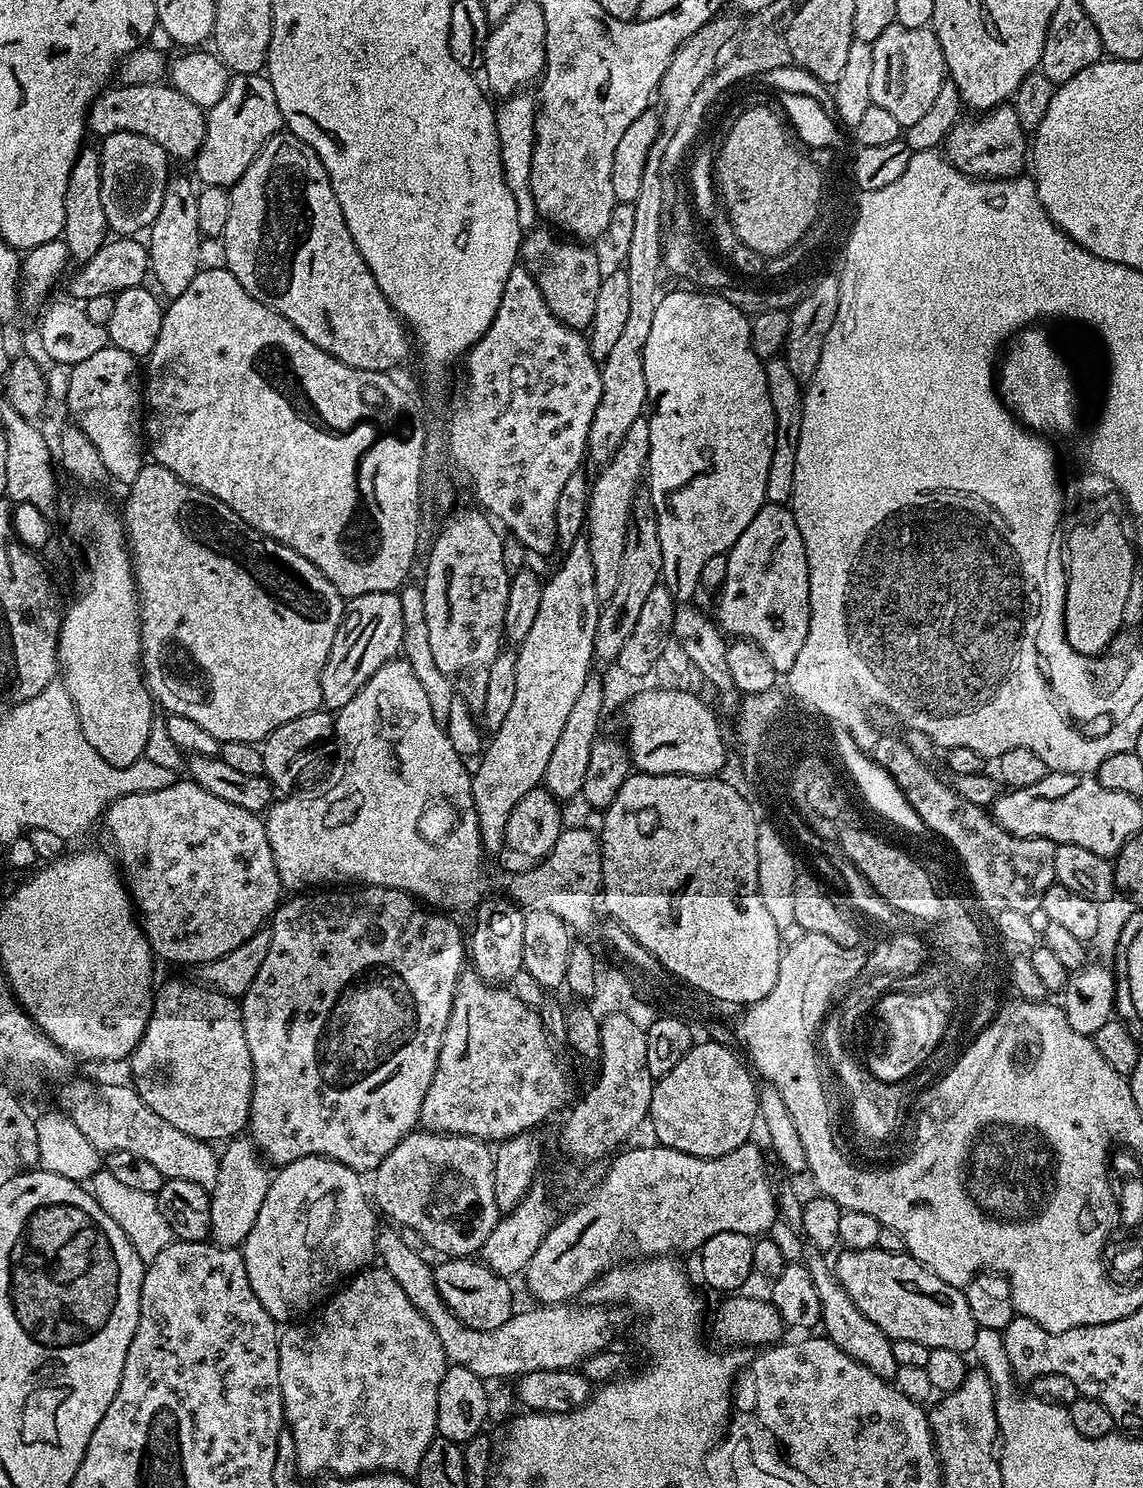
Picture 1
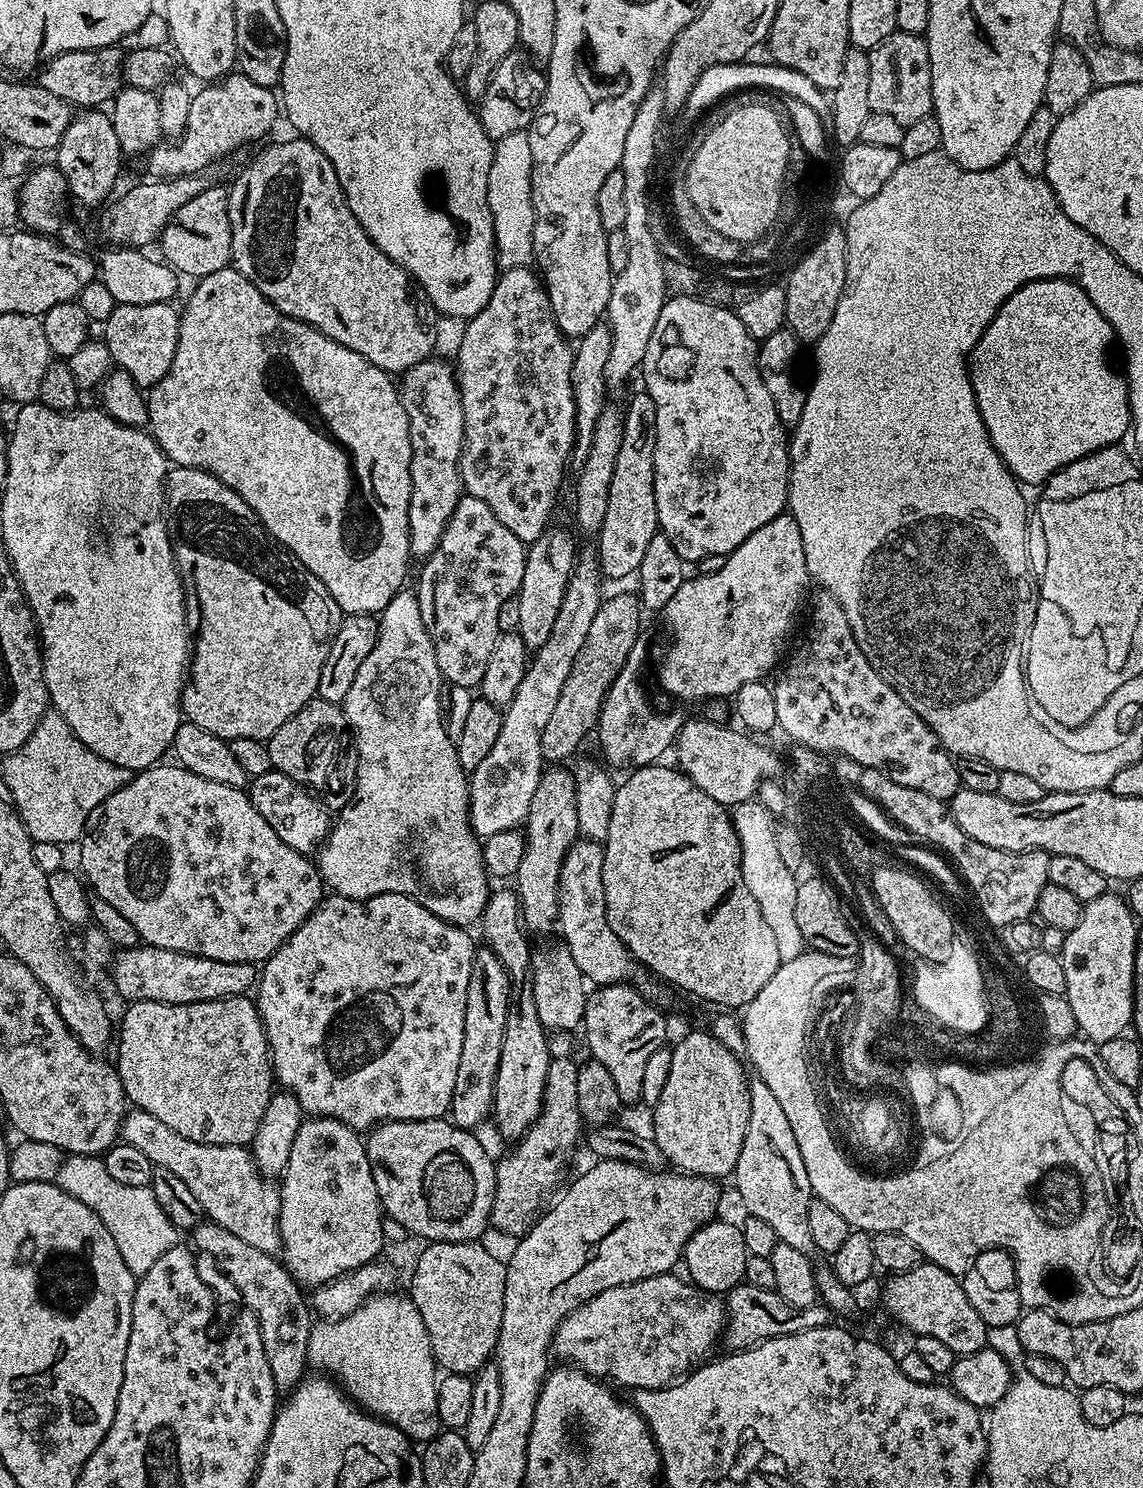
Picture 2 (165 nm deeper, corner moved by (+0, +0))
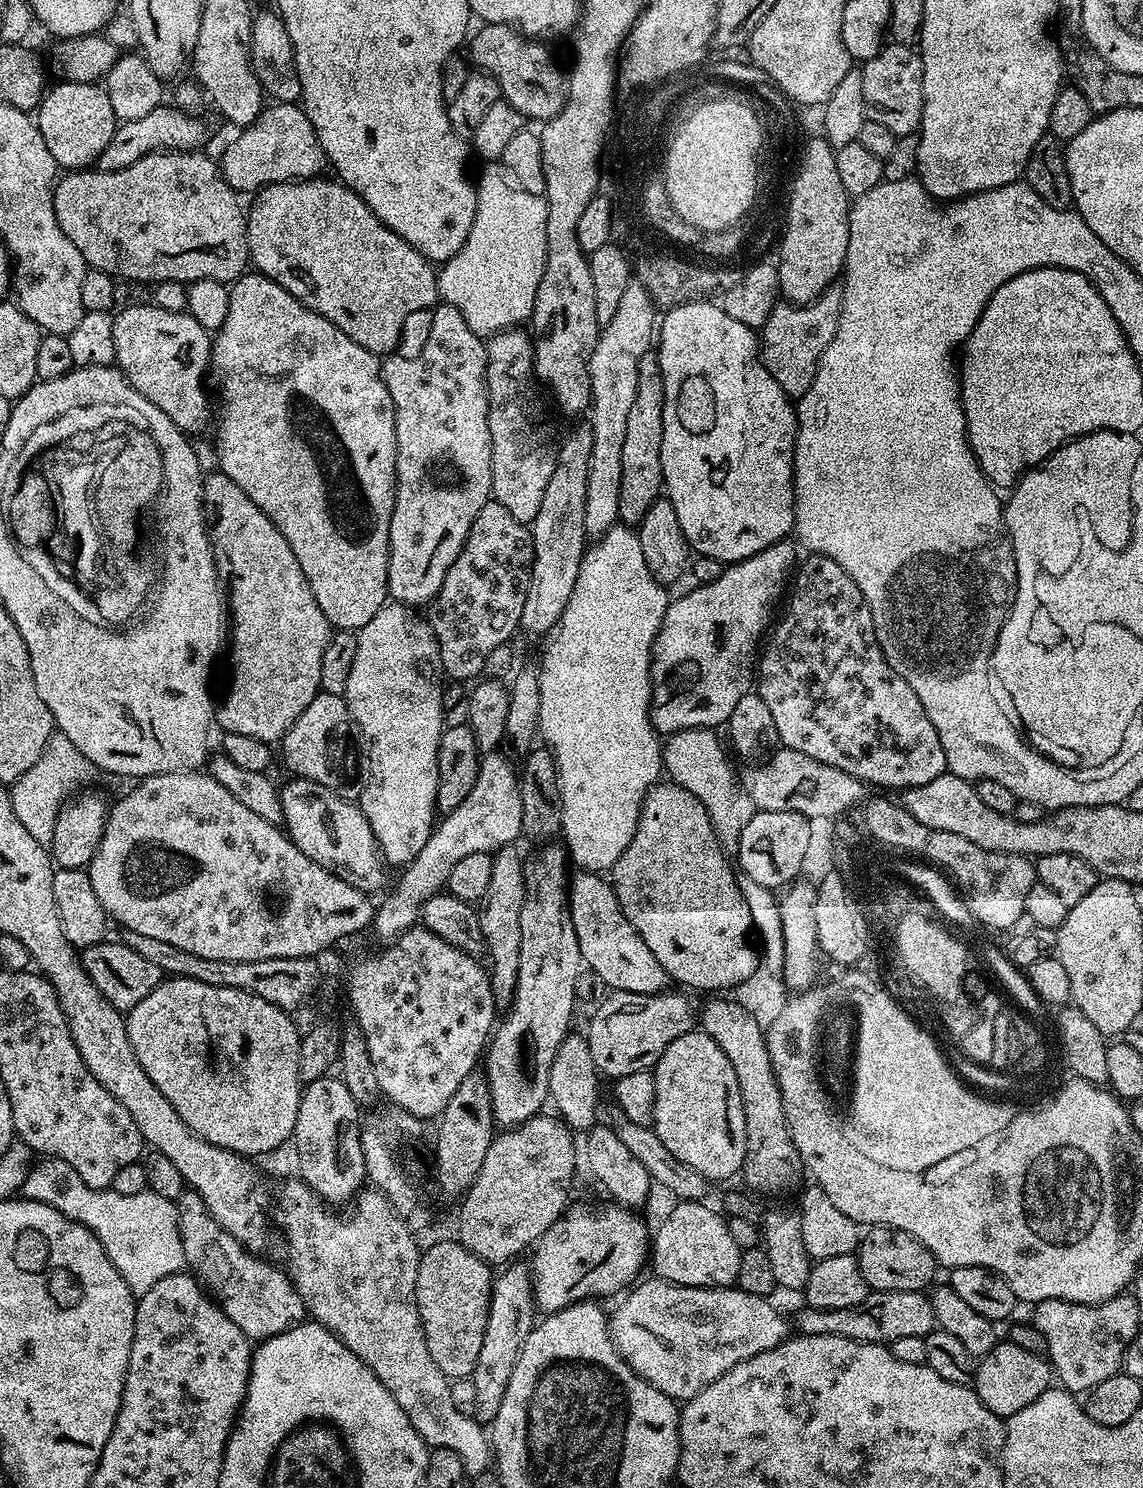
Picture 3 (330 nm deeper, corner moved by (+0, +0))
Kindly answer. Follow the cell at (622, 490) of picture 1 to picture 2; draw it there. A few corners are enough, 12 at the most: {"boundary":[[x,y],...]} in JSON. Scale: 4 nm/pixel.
{"boundary":[[643,390],[623,409],[622,450],[598,533],[600,570],[639,573],[658,534],[658,410]]}

